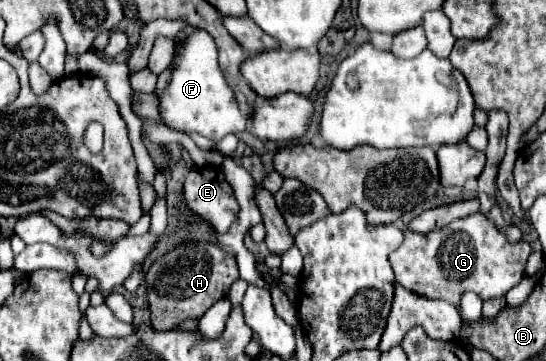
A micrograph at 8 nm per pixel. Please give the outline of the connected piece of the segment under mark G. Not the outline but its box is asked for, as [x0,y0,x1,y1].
[388,213,530,305]

